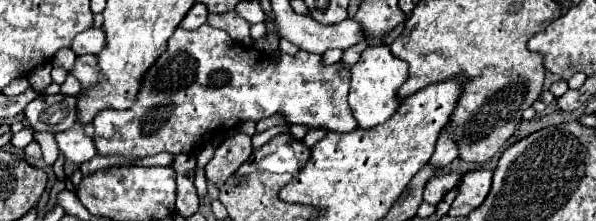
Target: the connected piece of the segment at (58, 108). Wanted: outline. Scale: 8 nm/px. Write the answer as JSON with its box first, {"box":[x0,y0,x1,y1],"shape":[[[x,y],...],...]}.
{"box":[25,96,77,132],"shape":[[[37,96],[25,108],[25,118],[35,130],[41,132],[63,132],[77,122],[75,96]]]}

